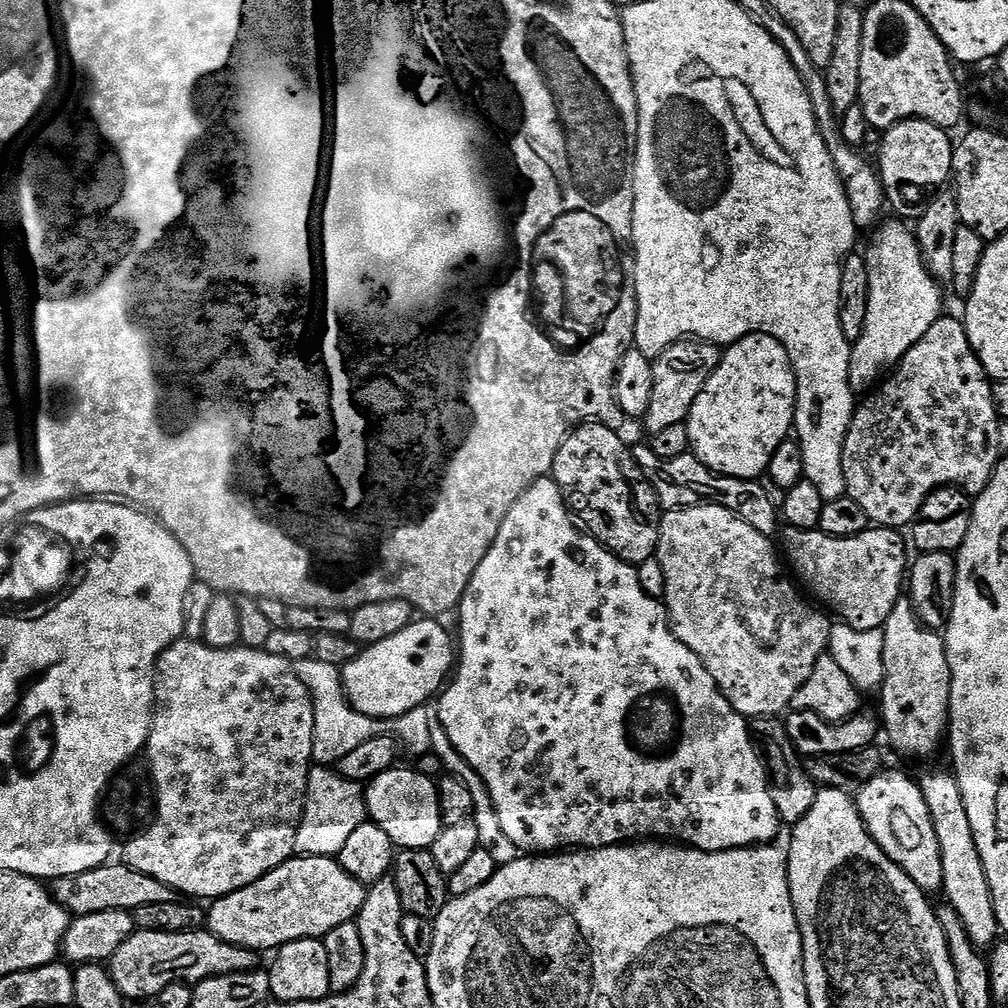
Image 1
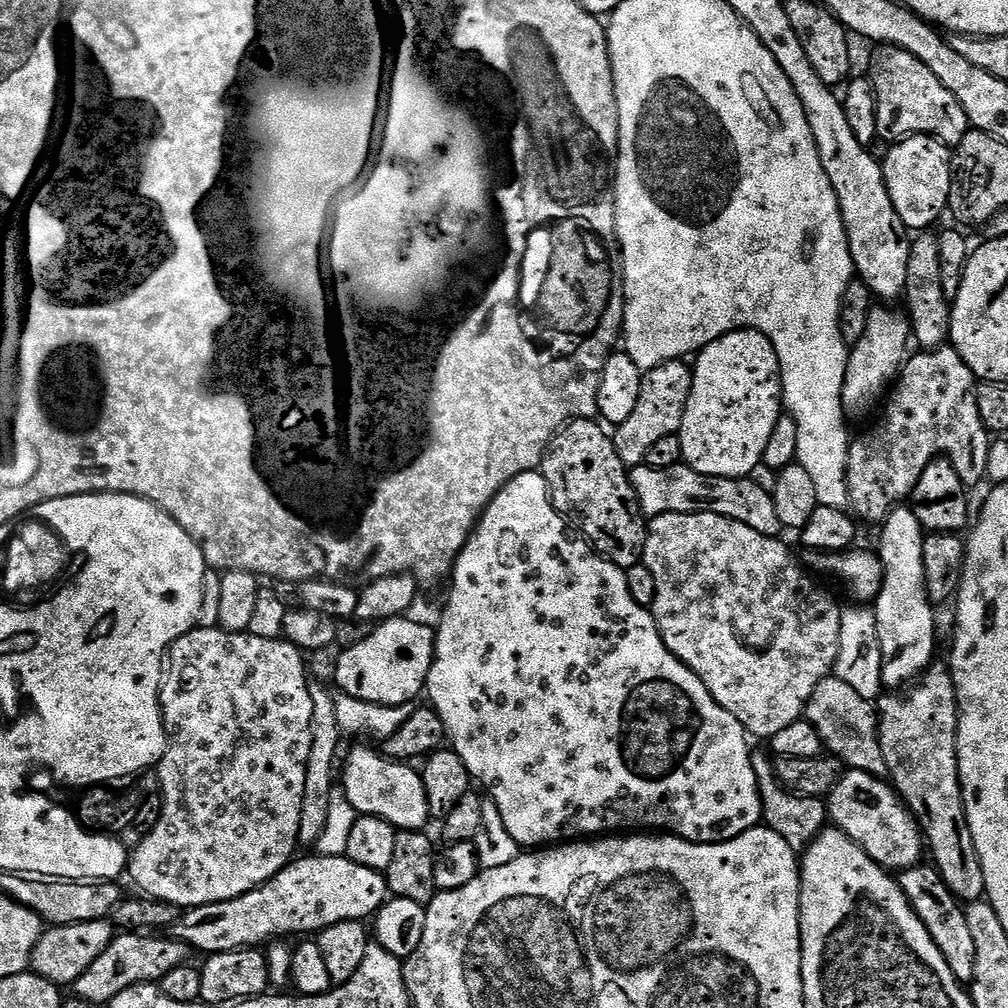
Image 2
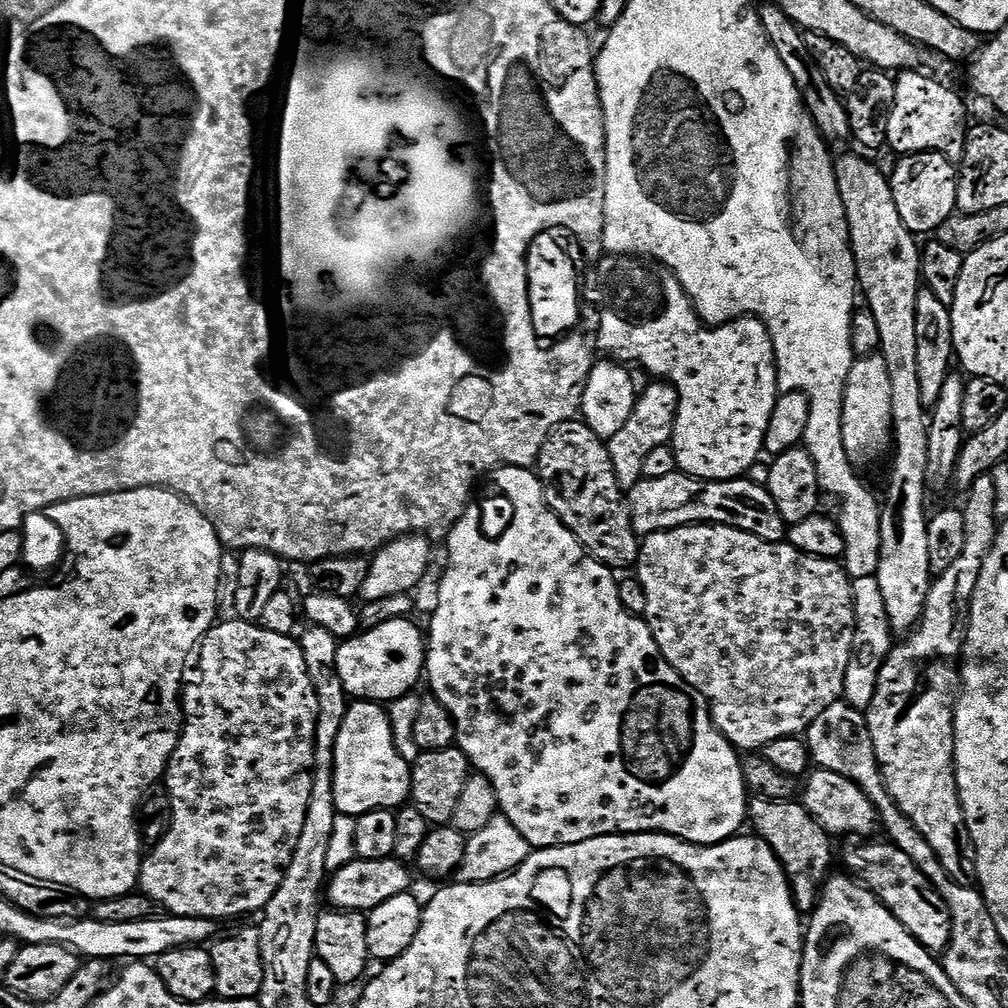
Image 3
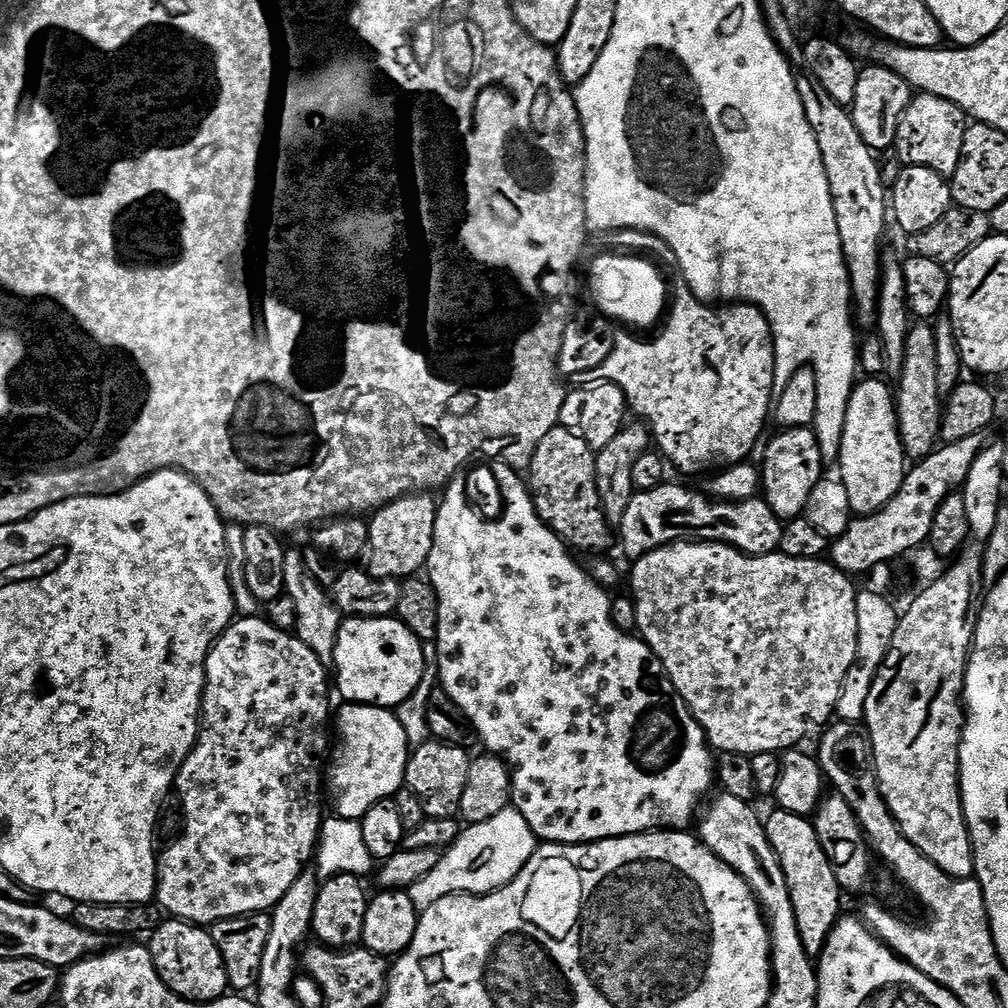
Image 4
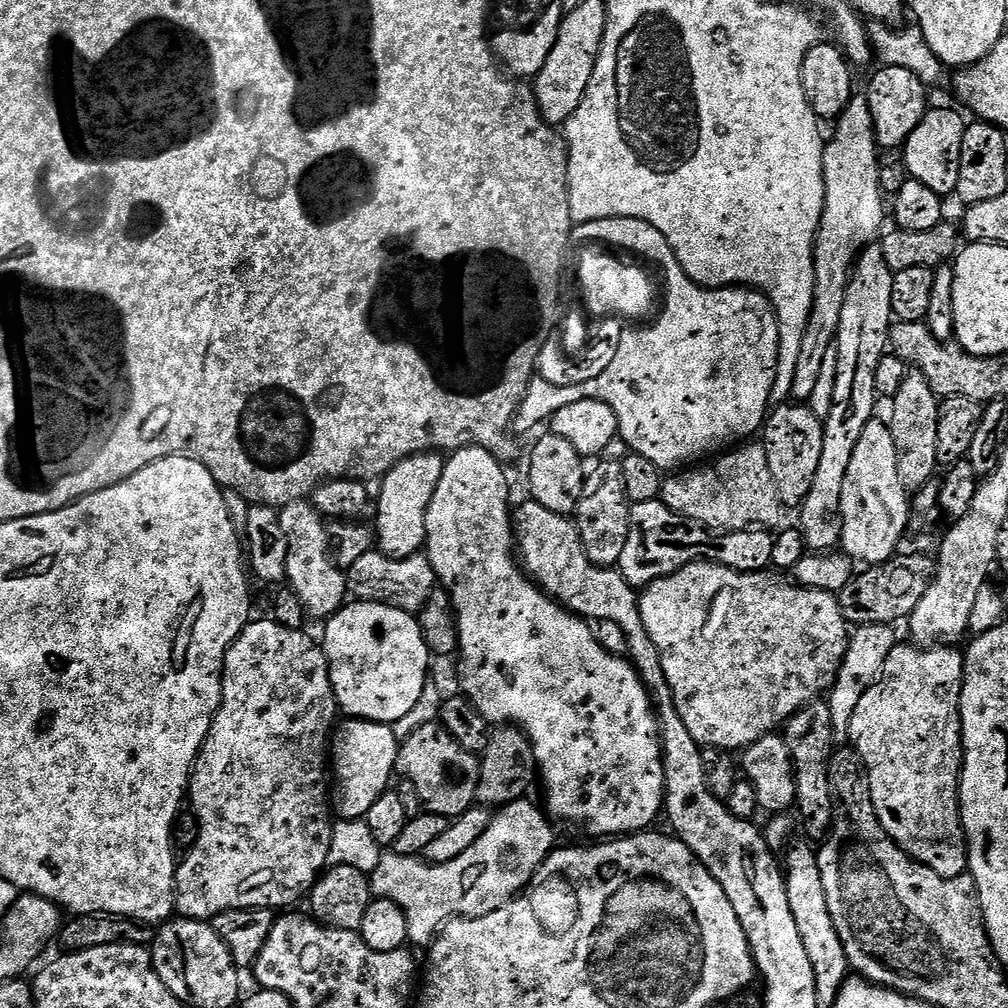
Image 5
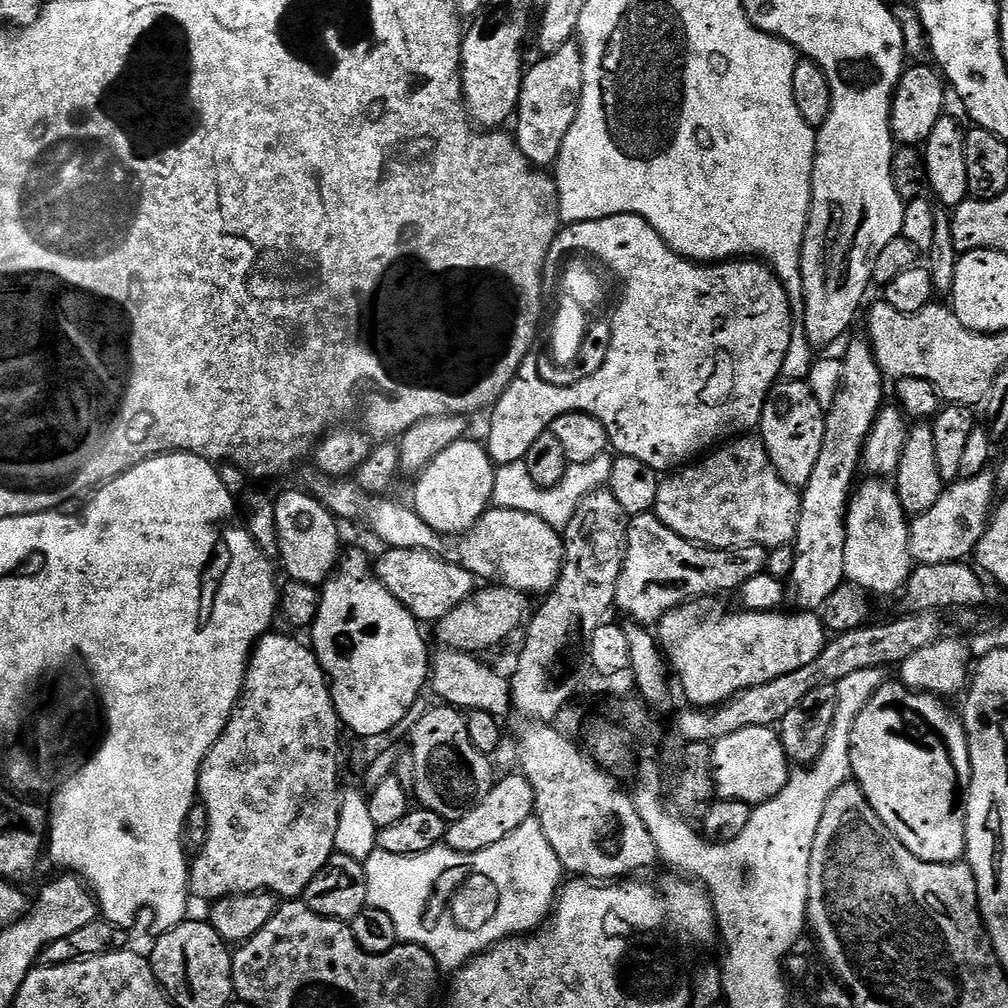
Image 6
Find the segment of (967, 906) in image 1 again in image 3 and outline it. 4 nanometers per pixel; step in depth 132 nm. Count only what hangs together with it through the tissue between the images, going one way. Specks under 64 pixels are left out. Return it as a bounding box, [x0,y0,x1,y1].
[866,475,998,888]

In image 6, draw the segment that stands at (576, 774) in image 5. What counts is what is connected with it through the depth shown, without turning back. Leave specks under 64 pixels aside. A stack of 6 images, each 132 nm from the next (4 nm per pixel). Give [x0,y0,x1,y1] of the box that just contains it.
[414,438,497,538]

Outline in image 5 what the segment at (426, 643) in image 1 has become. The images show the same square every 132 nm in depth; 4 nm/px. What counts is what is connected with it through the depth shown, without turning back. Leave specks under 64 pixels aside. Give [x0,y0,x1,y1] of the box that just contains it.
[322,600,430,725]

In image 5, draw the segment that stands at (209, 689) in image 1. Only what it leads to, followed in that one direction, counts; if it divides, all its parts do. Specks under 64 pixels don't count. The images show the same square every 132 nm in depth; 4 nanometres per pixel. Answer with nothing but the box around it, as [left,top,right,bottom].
[176,618,338,922]

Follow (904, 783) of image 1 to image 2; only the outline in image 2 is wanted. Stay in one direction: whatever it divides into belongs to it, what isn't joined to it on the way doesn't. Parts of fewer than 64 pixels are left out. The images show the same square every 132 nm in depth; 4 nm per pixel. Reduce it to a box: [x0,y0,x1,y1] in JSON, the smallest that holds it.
[826,771,926,870]

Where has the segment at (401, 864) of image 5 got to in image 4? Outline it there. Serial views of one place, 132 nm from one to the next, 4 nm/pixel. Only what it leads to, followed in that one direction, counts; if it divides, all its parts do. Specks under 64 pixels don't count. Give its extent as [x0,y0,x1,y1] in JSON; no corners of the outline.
[410,806,537,910]

